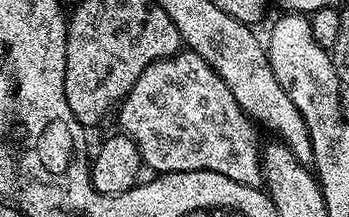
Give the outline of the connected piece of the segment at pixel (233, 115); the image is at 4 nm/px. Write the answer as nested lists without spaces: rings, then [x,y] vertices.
[[[181,50],[174,56],[154,62],[150,66],[146,66],[146,70],[142,70],[142,74],[138,78],[138,82],[134,82],[134,86],[129,90],[127,96],[124,97],[119,105],[120,112],[120,128],[119,131],[125,136],[129,136],[131,140],[138,146],[140,151],[140,159],[143,163],[149,164],[158,173],[161,172],[197,172],[198,170],[206,170],[207,172],[217,172],[226,178],[234,178],[234,182],[242,182],[242,186],[250,186],[251,188],[260,188],[264,184],[264,170],[262,167],[262,140],[256,137],[257,125],[248,117],[244,111],[238,106],[238,102],[234,98],[234,94],[230,94],[230,86],[226,86],[226,82],[222,82],[222,78],[207,64],[197,52]]]

